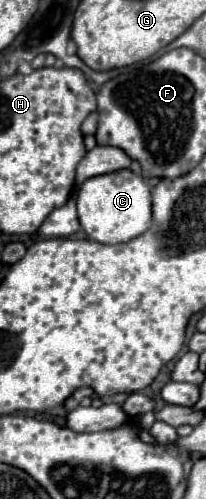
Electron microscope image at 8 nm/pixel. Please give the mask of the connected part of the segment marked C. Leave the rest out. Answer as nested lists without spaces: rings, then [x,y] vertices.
[[[131,169],[91,177],[91,181],[83,181],[77,193],[77,213],[89,239],[105,245],[127,243],[151,227],[151,189],[145,179]]]

